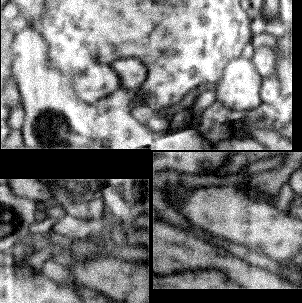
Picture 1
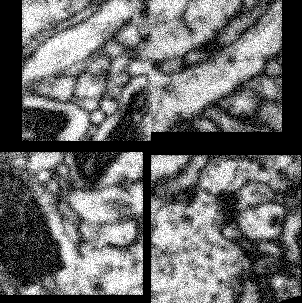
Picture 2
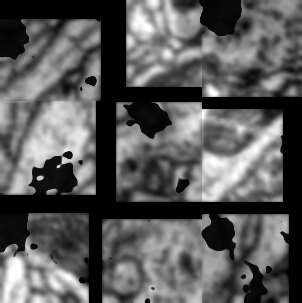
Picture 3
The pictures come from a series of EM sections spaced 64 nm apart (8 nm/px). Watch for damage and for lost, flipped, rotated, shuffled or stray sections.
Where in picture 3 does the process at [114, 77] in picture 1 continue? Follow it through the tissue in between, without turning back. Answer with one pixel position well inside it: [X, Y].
[14, 296]

